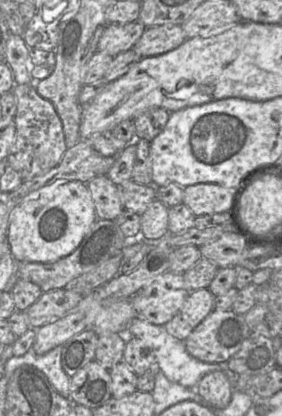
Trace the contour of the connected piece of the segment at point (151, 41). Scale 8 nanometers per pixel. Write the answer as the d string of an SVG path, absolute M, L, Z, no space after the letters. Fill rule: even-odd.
M161 25L146 28L132 48L140 58L167 53L187 39L180 25Z

